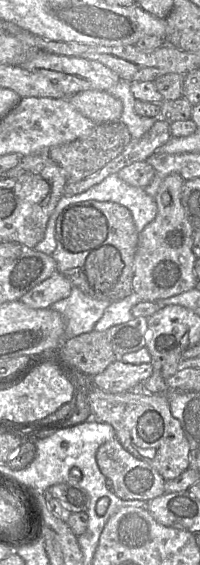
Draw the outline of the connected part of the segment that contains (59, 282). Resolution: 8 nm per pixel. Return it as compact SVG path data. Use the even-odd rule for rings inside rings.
M55 271L49 278L42 281L19 300L31 308L49 308L53 303L67 298L73 285L64 275Z

